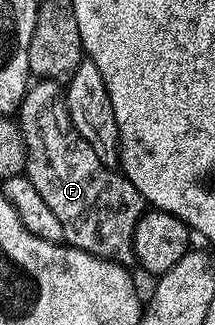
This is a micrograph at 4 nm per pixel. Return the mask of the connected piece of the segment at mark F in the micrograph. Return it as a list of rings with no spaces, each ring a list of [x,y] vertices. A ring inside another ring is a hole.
[[[51,77],[36,78],[28,86],[27,96],[17,112],[17,126],[20,135],[23,136],[24,172],[29,181],[33,181],[37,193],[41,193],[41,198],[49,204],[49,209],[53,209],[57,221],[61,221],[63,243],[90,255],[126,264],[127,258],[130,260],[133,255],[131,238],[135,235],[137,221],[143,216],[145,200],[137,188],[127,180],[126,175],[104,163],[103,158],[93,149],[93,145],[89,145],[89,141],[85,141],[81,133],[77,133],[69,117],[64,84]]]

